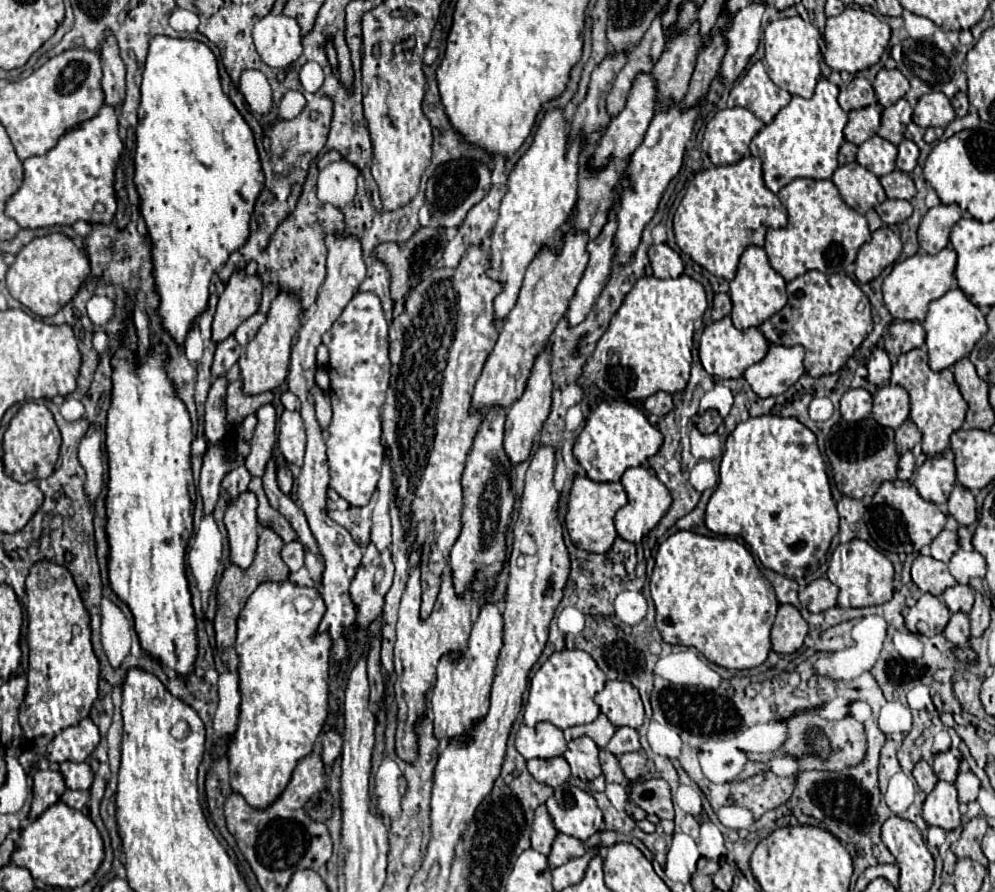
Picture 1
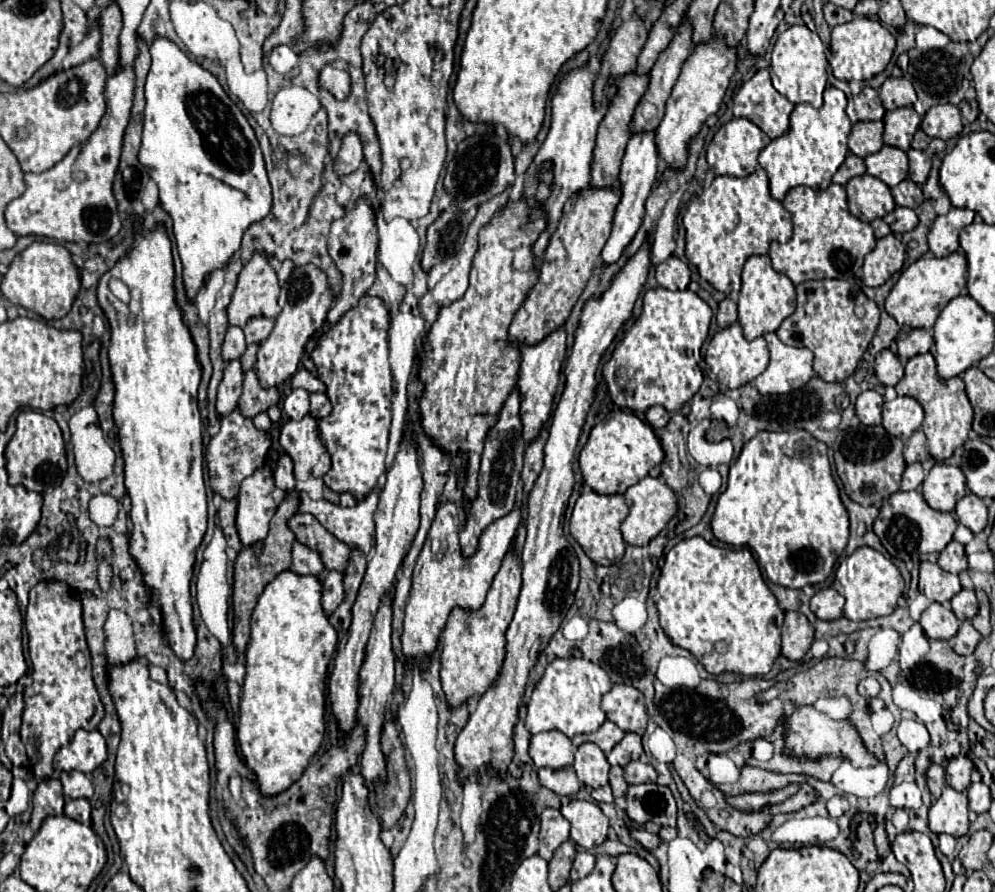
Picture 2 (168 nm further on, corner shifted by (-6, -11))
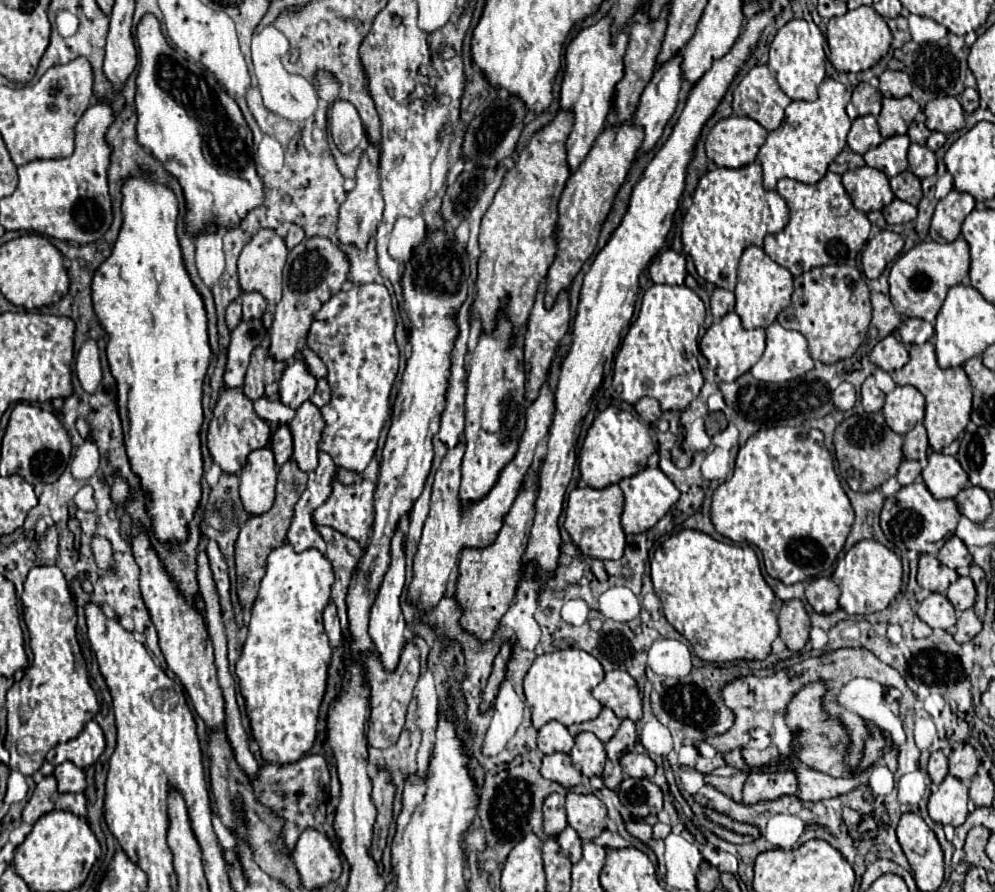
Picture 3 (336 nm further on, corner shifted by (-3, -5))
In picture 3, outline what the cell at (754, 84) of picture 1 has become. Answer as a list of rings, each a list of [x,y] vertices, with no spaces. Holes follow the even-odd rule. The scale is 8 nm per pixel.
[[[756,65],[732,91],[732,109],[738,117],[758,121],[766,131],[774,131],[784,121],[784,109],[790,97],[778,87],[766,65]]]

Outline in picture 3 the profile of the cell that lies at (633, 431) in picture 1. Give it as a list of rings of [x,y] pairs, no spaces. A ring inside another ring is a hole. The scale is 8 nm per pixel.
[[[608,407],[590,425],[588,435],[578,453],[578,467],[580,467],[582,479],[590,487],[602,489],[640,473],[646,467],[646,461],[652,453],[656,453],[656,445],[650,439],[648,425],[644,425],[644,421],[640,421],[630,411]]]

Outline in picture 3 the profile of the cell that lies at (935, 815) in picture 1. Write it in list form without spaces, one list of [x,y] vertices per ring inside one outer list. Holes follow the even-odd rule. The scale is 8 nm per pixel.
[[[946,775],[946,779],[930,795],[928,815],[936,823],[958,827],[966,821],[966,815],[968,815],[966,803],[968,803],[966,783],[962,783],[952,775]]]

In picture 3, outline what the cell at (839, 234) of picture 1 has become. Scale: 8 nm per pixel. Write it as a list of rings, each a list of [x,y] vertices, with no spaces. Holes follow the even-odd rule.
[[[826,173],[826,177],[816,185],[780,179],[776,191],[790,209],[790,221],[780,233],[764,239],[764,251],[772,257],[772,261],[784,265],[792,275],[830,263],[856,263],[858,253],[870,237],[870,221],[866,213],[854,209],[846,189],[842,187],[840,175]]]

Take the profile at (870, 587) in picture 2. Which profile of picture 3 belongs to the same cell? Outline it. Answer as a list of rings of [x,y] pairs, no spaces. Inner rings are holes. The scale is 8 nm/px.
[[[866,539],[856,543],[843,559],[836,565],[832,580],[840,588],[840,607],[848,615],[868,615],[882,611],[898,595],[902,585],[902,563],[900,557],[878,541]]]

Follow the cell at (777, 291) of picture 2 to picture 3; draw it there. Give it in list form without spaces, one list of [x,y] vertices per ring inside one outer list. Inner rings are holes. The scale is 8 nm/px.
[[[748,247],[738,265],[738,283],[734,290],[734,311],[742,319],[744,329],[758,329],[768,327],[776,321],[778,313],[790,305],[792,295],[792,275],[786,267],[772,261],[762,247]]]

